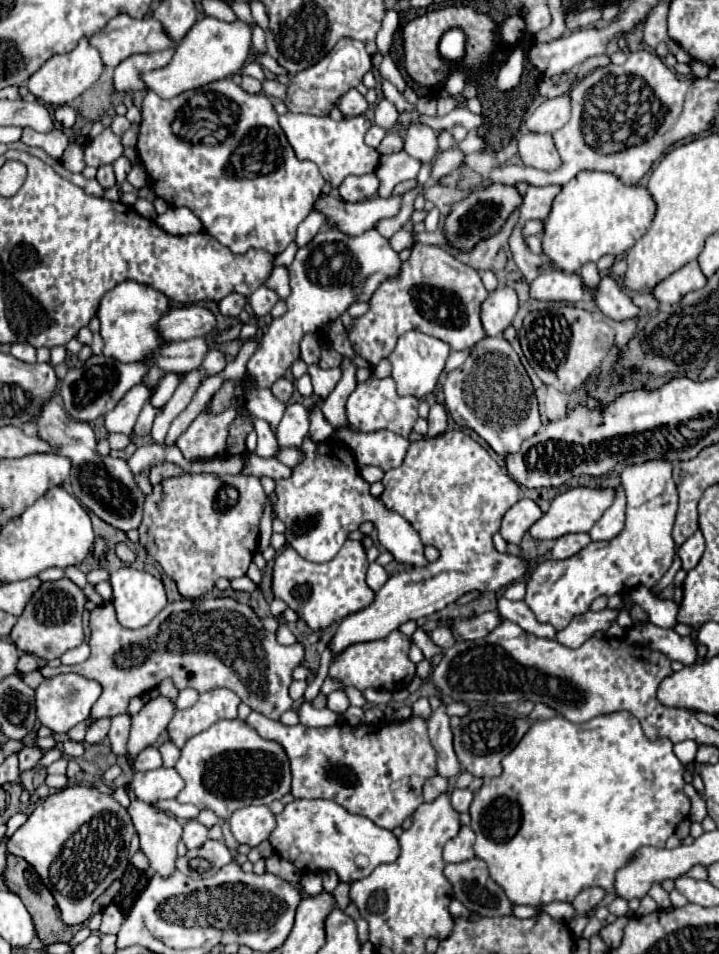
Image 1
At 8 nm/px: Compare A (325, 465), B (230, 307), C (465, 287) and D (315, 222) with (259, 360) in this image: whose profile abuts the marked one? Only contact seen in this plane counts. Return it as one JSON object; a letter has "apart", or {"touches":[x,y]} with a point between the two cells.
{"A":"apart","B":"apart","C":{"touches":[385,279]},"D":{"touches":[314,236]}}

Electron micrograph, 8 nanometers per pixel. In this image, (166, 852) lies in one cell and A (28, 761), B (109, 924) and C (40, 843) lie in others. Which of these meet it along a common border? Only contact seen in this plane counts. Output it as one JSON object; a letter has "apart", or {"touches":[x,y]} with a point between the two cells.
{"A":"apart","B":"apart","C":{"touches":[131,821]}}

